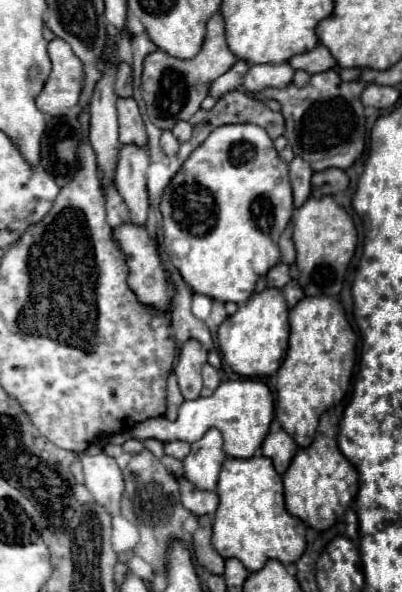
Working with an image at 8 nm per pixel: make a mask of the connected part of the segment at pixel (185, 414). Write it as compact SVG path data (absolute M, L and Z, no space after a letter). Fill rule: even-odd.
M235 379L235 381L223 381L213 395L209 397L197 397L183 401L179 407L179 417L175 421L169 421L165 417L155 417L143 423L137 423L133 427L133 433L139 439L159 439L159 441L187 441L193 443L205 435L207 429L215 427L223 433L225 453L229 457L253 457L261 441L265 439L265 433L269 433L269 425L273 421L273 397L269 387L263 381L257 379Z

